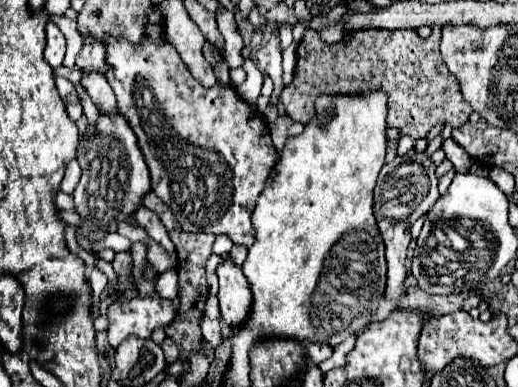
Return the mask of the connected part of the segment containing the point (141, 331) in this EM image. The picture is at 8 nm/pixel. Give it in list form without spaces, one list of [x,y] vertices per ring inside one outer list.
[[[157,292],[145,298],[143,296],[135,296],[131,300],[119,298],[107,308],[109,344],[115,348],[127,336],[149,338],[155,326],[169,326],[175,316],[177,310],[173,302],[159,296]]]

